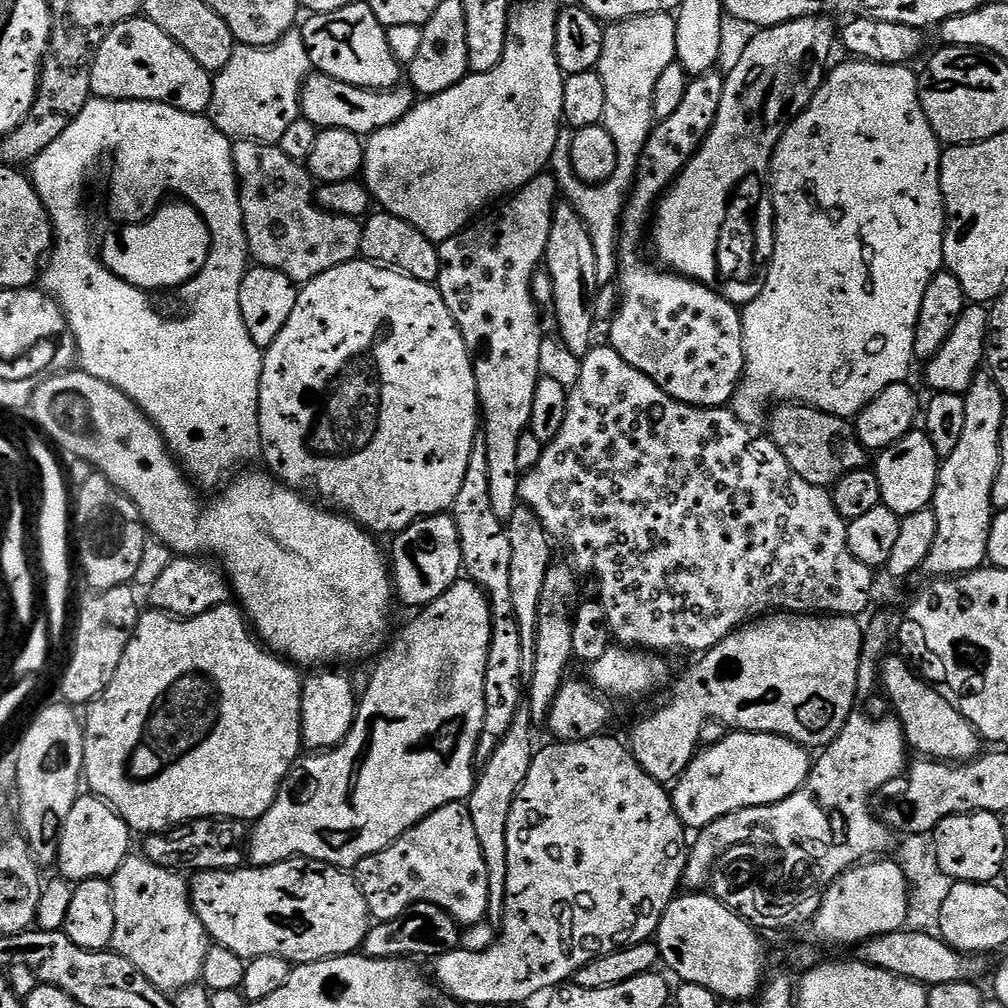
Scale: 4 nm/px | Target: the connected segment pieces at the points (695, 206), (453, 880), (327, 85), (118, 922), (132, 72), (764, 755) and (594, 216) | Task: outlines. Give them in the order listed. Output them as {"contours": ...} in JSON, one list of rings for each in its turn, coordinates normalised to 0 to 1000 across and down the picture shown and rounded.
{"contours":[[[[814,14],[756,28],[749,33],[750,37],[735,50],[730,64],[718,75],[716,101],[704,133],[649,207],[645,238],[651,241],[654,261],[664,270],[707,286],[716,297],[728,303],[737,304],[752,296],[758,283],[758,271],[766,257],[770,235],[766,199],[760,196],[760,176],[766,165],[766,150],[774,140],[776,128],[797,111],[817,80],[822,66],[821,55],[831,36],[825,24],[822,17]]],[[[463,797],[443,798],[435,804],[431,804],[423,812],[419,812],[410,821],[403,823],[394,833],[383,843],[379,843],[375,847],[367,847],[363,851],[359,851],[359,855],[355,855],[351,862],[351,872],[357,881],[359,891],[363,891],[363,899],[365,900],[366,910],[370,914],[390,913],[395,911],[408,897],[430,897],[438,903],[445,905],[452,916],[457,919],[463,917],[472,917],[475,913],[479,914],[484,908],[484,868],[482,867],[482,855],[478,851],[478,841],[474,839],[474,829],[470,827],[470,815],[466,815],[466,804]]],[[[313,71],[298,84],[298,113],[301,118],[308,120],[314,129],[334,127],[347,129],[352,135],[364,137],[370,131],[379,129],[383,125],[391,125],[401,117],[405,110],[413,104],[415,95],[408,86],[394,85],[392,87],[352,87],[343,81],[335,81],[335,77],[327,77],[322,71]]],[[[131,847],[109,870],[111,898],[113,899],[113,925],[109,936],[110,943],[117,945],[133,956],[154,980],[174,986],[186,976],[194,976],[200,966],[200,954],[208,939],[208,930],[194,904],[190,902],[188,878],[178,864],[153,859],[142,848]]],[[[142,18],[126,20],[109,30],[91,60],[91,95],[100,99],[144,99],[168,103],[182,111],[205,112],[210,106],[211,72],[204,70],[173,38],[161,34],[153,22]]],[[[726,724],[715,729],[710,738],[695,741],[690,749],[684,754],[682,764],[674,770],[666,783],[667,799],[680,822],[693,823],[704,819],[704,815],[717,810],[737,807],[737,802],[757,804],[763,800],[775,798],[800,776],[806,759],[803,743],[796,738],[781,734],[778,730],[760,728],[759,726]]],[[[650,12],[647,15],[627,16],[610,21],[599,31],[597,54],[591,70],[600,86],[600,106],[597,125],[609,140],[613,152],[613,165],[609,173],[596,183],[581,183],[571,176],[565,165],[551,168],[550,174],[559,197],[573,212],[581,224],[585,240],[589,242],[591,280],[603,284],[613,274],[613,239],[615,214],[623,191],[627,189],[627,178],[631,175],[633,157],[649,126],[647,113],[648,89],[654,73],[671,59],[671,19],[666,13]]]]}

